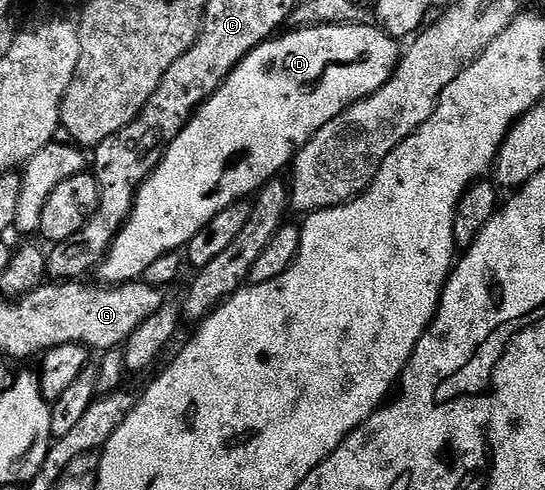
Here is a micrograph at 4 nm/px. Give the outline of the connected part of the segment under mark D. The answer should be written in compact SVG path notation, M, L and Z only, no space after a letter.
M373 24L306 26L303 30L290 29L288 33L256 46L161 155L153 175L139 188L129 219L101 261L99 275L102 283L138 281L159 256L188 247L195 232L199 232L207 220L223 212L223 208L256 195L265 183L278 177L281 169L285 165L286 169L296 159L307 140L311 140L323 124L335 120L335 116L348 106L383 88L397 69L398 39Z

